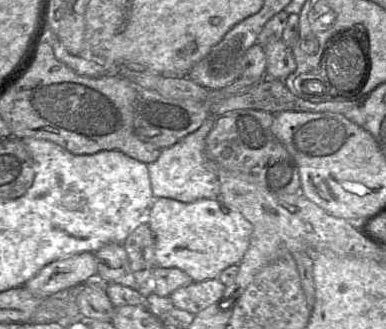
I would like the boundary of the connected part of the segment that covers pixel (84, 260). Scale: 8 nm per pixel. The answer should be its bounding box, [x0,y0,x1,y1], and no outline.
[25,252,97,299]

